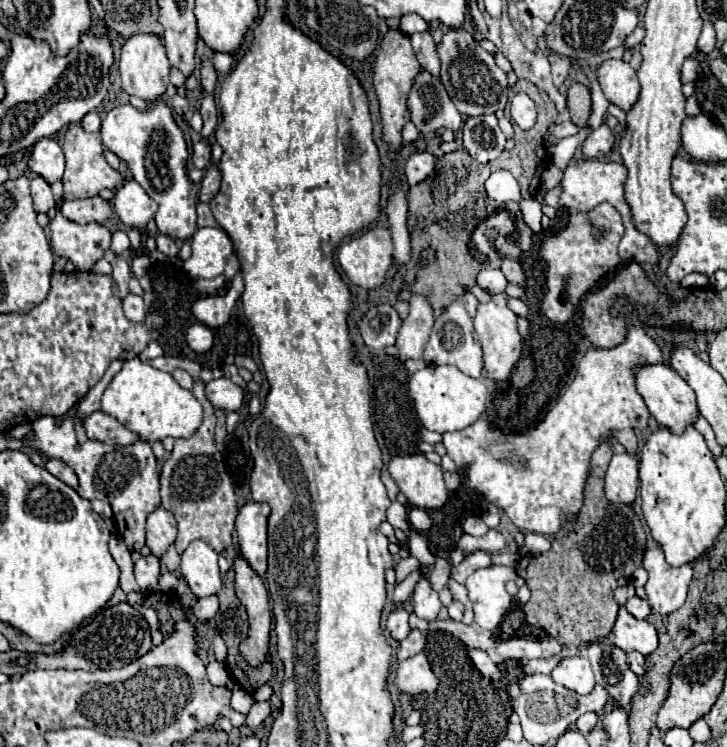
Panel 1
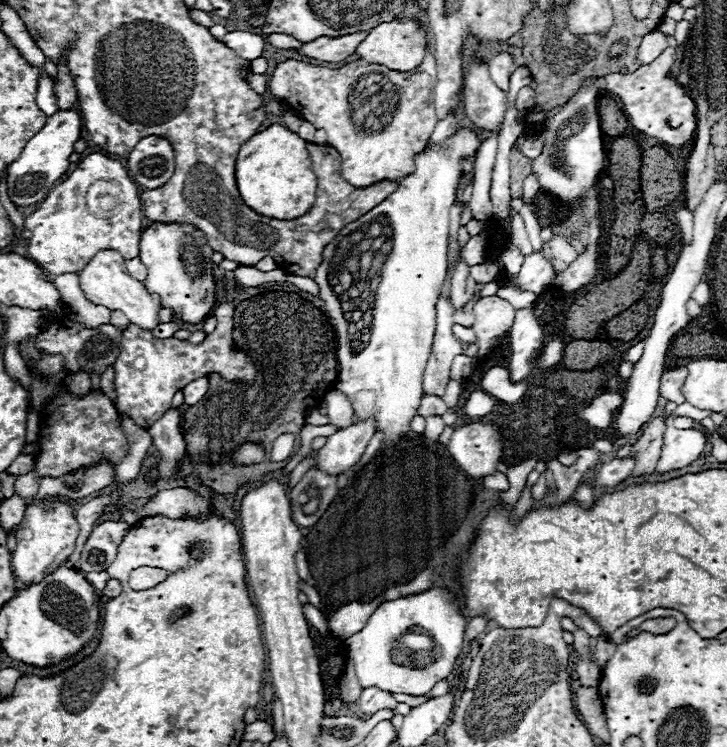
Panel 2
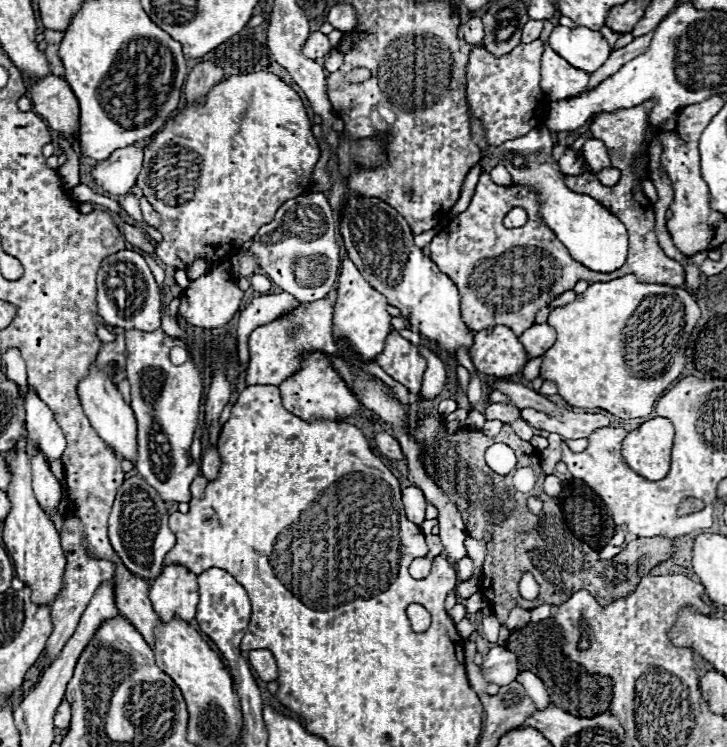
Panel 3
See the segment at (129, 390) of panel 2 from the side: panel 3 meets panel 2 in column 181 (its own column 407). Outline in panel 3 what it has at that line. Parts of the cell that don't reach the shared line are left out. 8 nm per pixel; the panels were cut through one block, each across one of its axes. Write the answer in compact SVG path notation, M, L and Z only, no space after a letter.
M392 332L386 338L382 354L376 356L376 364L396 382L404 384L412 394L420 392L426 360L418 352L418 348L410 344L406 338L402 338L398 332Z

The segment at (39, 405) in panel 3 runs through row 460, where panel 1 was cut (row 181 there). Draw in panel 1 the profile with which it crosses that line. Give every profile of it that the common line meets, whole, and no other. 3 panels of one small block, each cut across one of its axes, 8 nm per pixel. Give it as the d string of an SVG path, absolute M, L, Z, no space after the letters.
M42 138L36 142L28 168L40 174L48 184L62 180L64 174L64 154L54 138Z

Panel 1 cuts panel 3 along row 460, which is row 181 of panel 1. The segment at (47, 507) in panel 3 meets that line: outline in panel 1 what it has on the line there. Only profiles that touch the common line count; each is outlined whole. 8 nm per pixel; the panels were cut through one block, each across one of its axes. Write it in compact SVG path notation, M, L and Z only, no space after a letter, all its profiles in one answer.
M36 176L32 180L32 198L34 198L36 212L48 212L56 204L52 190L50 190L50 184L42 176Z

